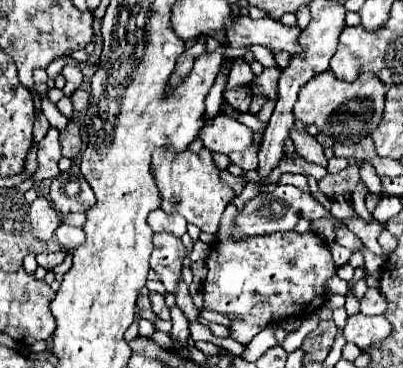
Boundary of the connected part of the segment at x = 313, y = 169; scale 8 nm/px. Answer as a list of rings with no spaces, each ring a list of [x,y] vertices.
[[[289,155],[281,161],[281,165],[269,175],[269,181],[265,183],[275,183],[283,173],[303,173],[303,175],[311,175],[315,179],[321,179],[327,175],[327,171],[315,163],[309,163],[305,157],[299,155]]]

